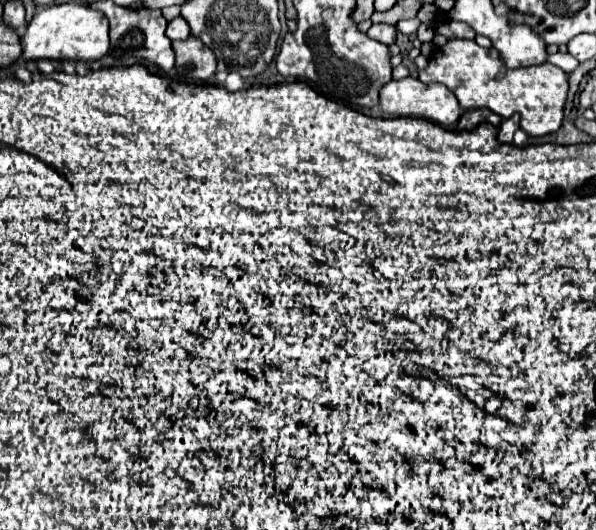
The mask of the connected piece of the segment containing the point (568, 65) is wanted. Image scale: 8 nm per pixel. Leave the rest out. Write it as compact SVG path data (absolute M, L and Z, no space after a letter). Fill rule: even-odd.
M556 52L556 54L550 54L548 56L548 62L550 64L554 64L554 66L560 66L566 74L570 74L570 72L574 72L576 68L578 68L578 60L576 58L572 58L570 54L560 54L560 52Z

